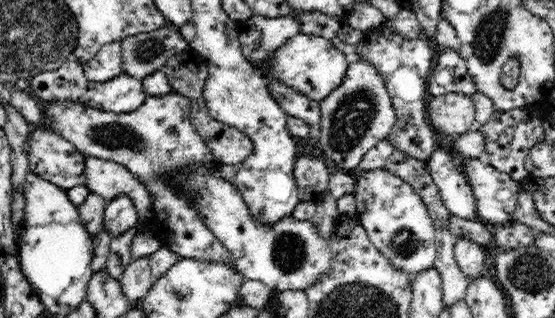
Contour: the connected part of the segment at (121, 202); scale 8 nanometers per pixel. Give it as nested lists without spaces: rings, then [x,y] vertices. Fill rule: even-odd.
[[[125,195],[108,201],[103,217],[104,230],[109,232],[112,239],[128,233],[138,222],[136,206]]]

